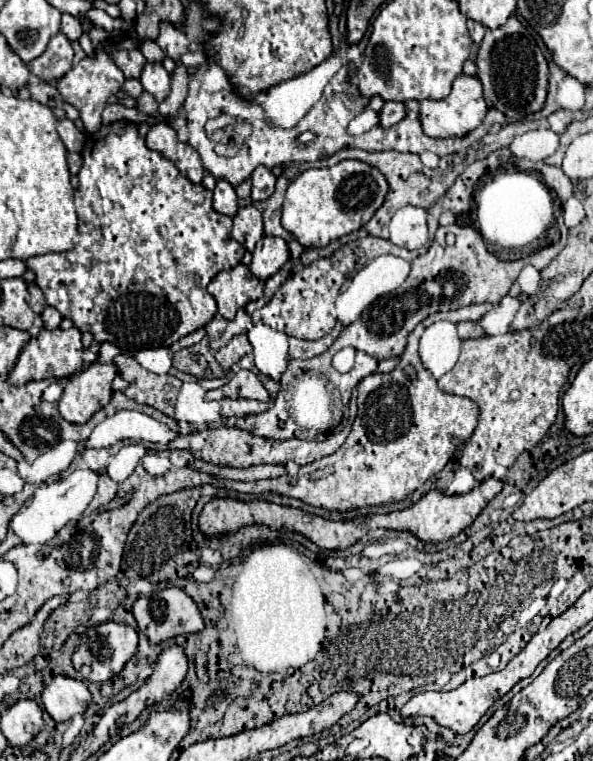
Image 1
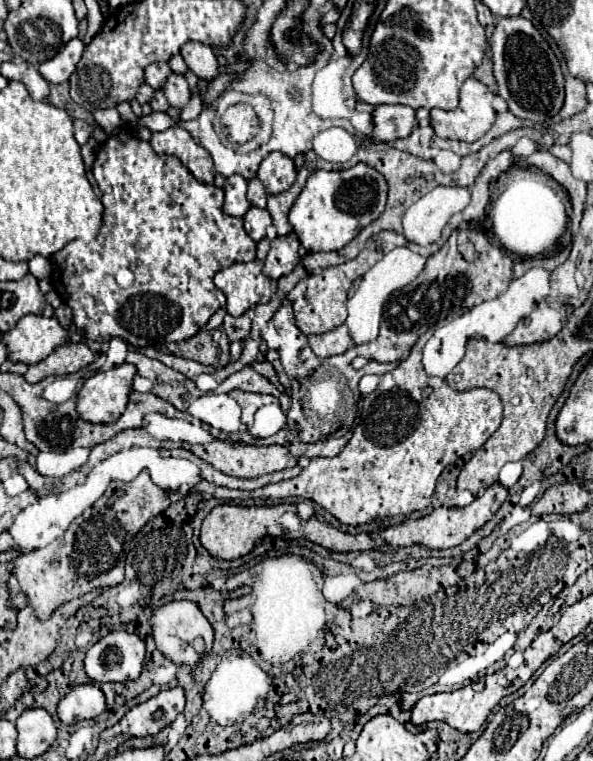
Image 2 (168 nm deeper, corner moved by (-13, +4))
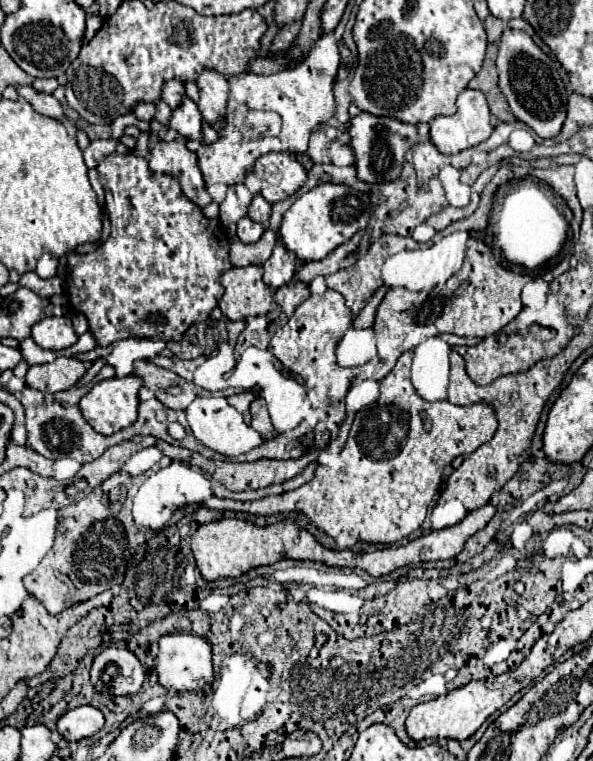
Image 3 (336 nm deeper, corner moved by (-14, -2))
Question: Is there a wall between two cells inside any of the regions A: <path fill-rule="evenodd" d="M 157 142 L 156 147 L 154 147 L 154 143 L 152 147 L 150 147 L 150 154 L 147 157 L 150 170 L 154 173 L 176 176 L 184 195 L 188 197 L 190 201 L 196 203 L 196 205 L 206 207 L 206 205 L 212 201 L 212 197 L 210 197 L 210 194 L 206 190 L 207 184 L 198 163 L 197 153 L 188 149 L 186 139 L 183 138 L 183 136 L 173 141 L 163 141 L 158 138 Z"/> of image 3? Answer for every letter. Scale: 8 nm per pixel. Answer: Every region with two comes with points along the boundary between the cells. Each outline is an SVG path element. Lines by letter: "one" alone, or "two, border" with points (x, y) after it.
A: one

